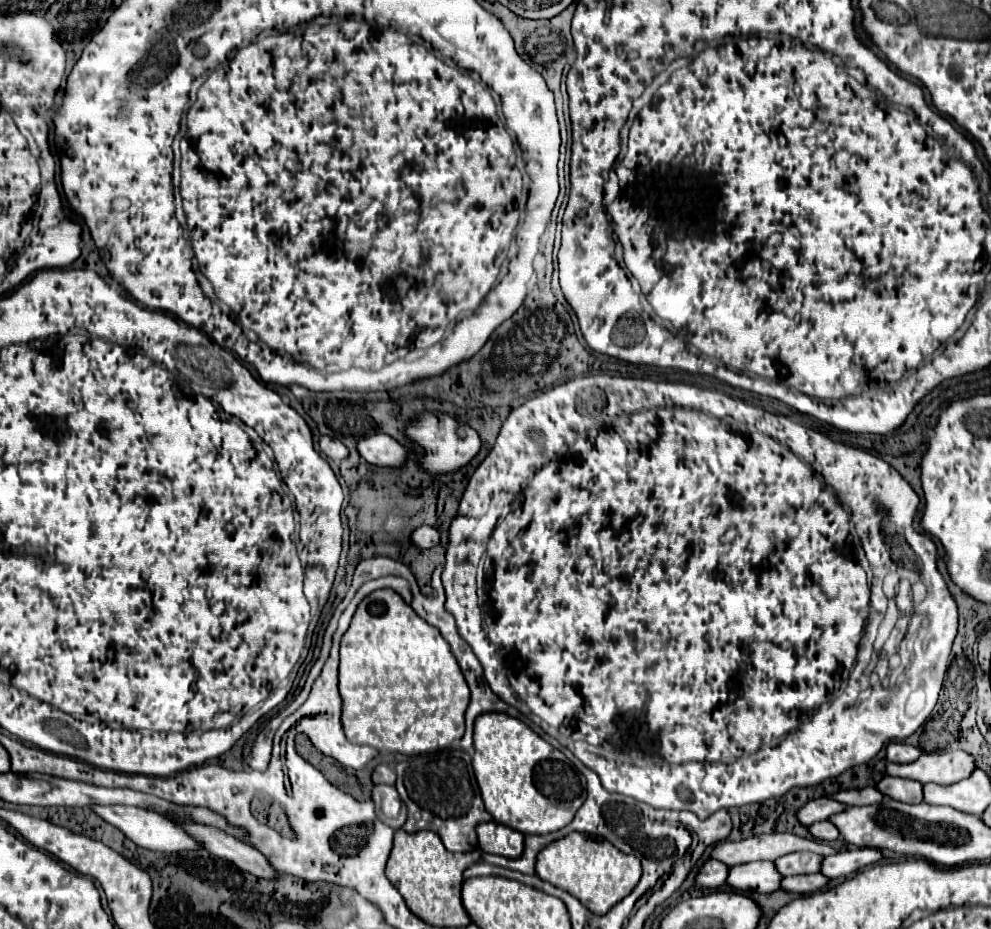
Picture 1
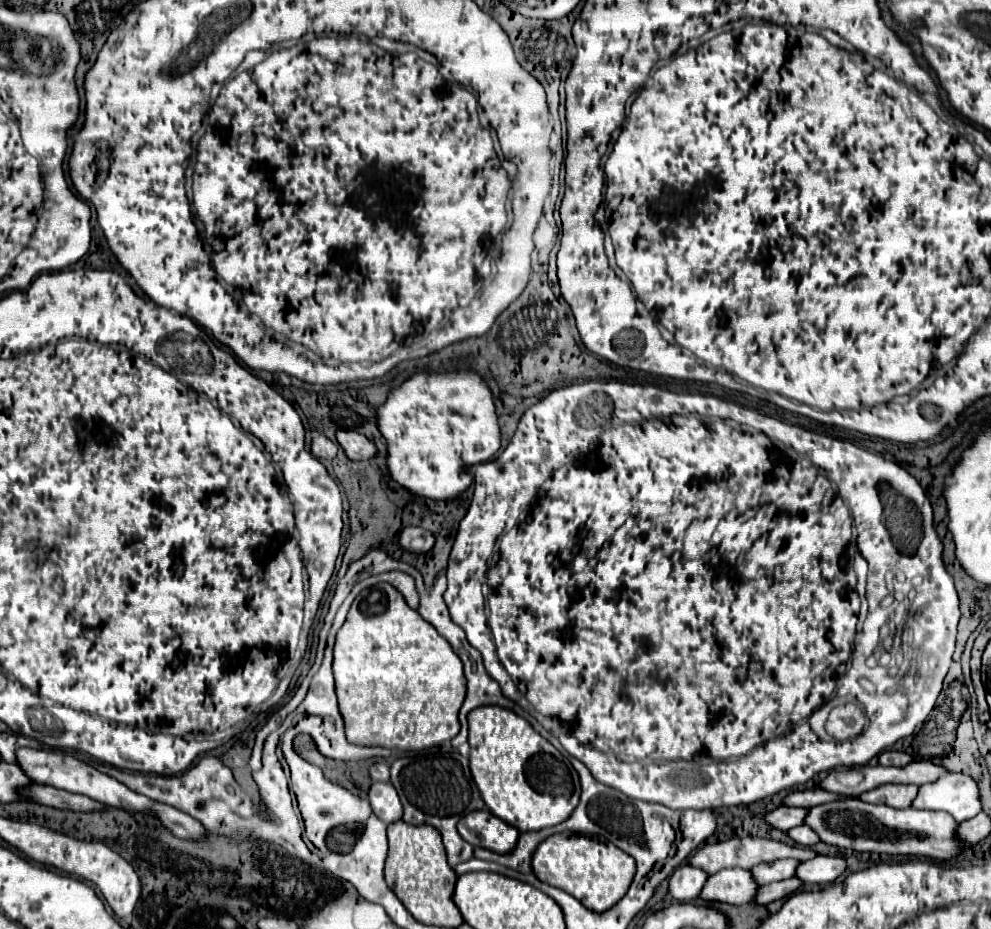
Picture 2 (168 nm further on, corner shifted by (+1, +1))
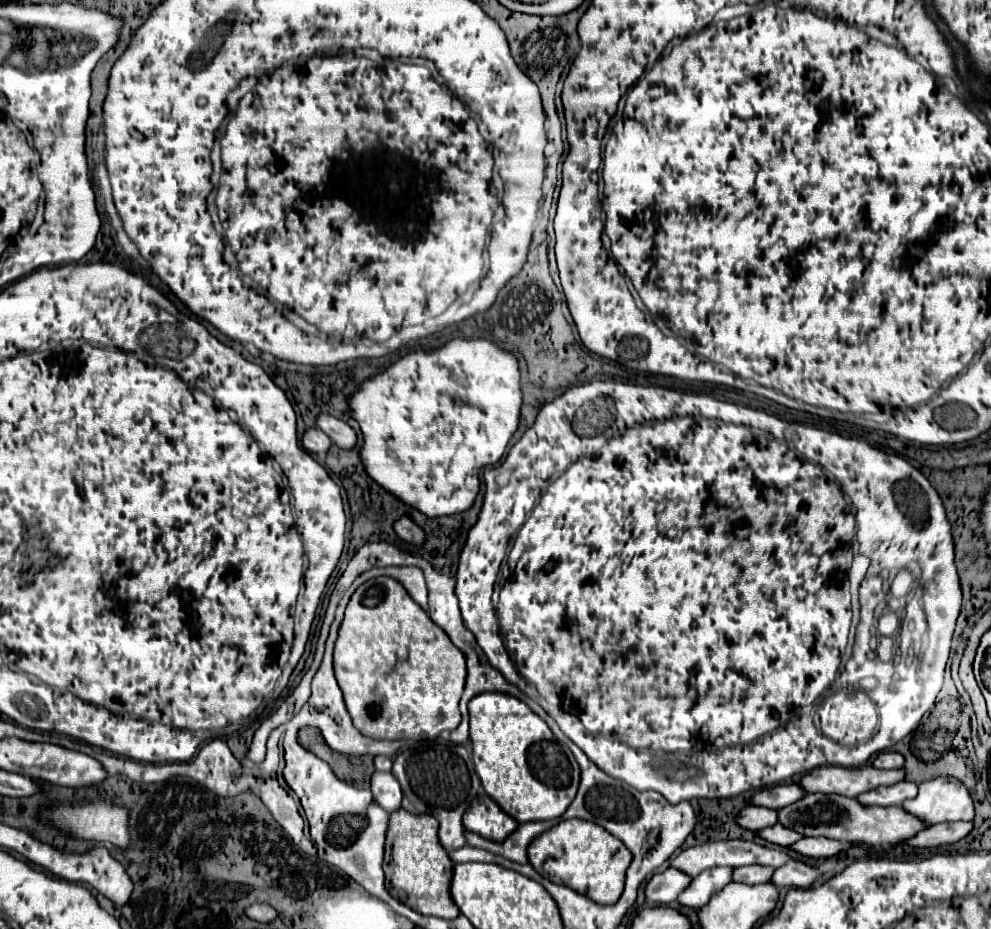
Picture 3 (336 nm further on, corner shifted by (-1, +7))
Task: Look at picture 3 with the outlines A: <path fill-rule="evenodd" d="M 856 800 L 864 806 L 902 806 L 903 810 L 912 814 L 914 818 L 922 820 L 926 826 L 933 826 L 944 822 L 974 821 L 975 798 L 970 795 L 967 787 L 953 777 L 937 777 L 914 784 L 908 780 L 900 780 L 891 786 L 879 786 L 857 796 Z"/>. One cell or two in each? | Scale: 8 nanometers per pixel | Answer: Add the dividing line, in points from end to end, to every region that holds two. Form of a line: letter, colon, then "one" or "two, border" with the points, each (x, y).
A: two, border (918, 784), (915, 796), (907, 799), (902, 805)

